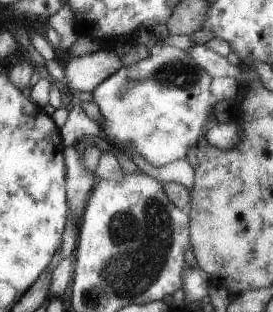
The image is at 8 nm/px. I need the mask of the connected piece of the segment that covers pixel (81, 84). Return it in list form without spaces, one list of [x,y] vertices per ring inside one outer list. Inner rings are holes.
[[[104,49],[72,58],[64,68],[65,83],[72,93],[90,93],[102,80],[116,73],[123,66],[114,52]]]

